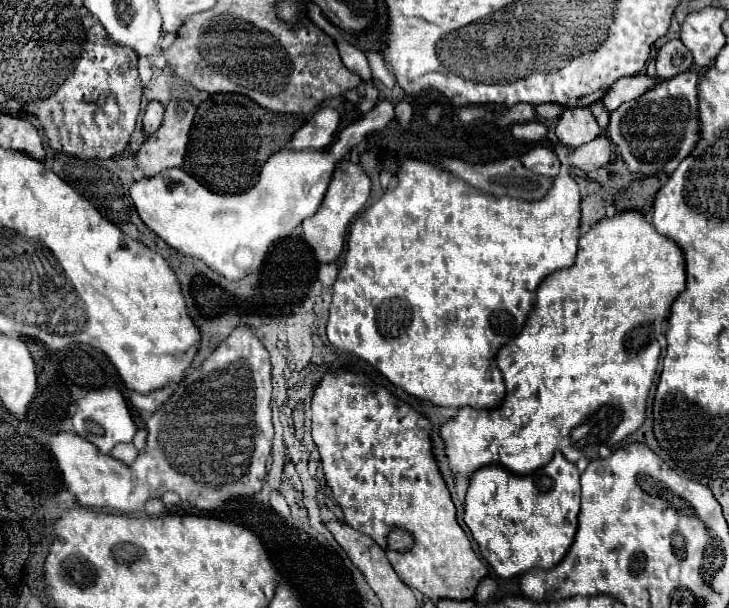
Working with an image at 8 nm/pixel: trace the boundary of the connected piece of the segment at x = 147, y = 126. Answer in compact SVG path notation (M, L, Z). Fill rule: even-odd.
M149 101L145 115L143 115L143 129L147 135L151 135L153 131L159 129L161 119L163 119L163 111L165 111L165 107L159 101Z

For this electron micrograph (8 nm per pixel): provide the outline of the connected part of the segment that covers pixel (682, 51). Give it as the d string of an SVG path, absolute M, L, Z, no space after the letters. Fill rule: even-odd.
M667 41L659 53L657 53L657 75L661 79L671 79L683 71L689 71L693 67L691 51L679 41Z

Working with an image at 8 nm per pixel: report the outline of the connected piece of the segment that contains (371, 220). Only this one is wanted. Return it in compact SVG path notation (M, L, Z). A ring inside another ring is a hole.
M405 159L397 171L399 183L395 189L389 189L383 193L379 201L375 201L363 215L355 219L349 231L347 239L347 253L345 263L339 269L337 281L333 285L333 301L329 309L329 323L327 323L327 337L329 343L345 353L353 353L373 367L377 367L393 385L401 387L409 395L415 395L419 399L431 401L435 405L443 407L465 407L473 405L475 409L489 409L499 405L499 401L505 395L505 383L501 377L501 371L495 365L495 353L501 345L509 343L519 335L519 331L525 325L525 319L533 307L535 301L535 289L537 285L555 269L563 269L573 265L577 255L577 241L579 241L579 187L567 173L567 169L561 169L561 173L555 177L551 189L547 195L539 201L523 201L523 199L511 199L511 197L493 197L483 195L481 191L467 185L463 179L451 175L449 171L423 161L423 159Z

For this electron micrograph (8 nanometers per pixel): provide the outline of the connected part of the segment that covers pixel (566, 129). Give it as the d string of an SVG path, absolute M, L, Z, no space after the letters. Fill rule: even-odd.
M588 107L564 108L563 115L557 123L557 137L563 145L575 149L583 143L589 143L599 133L597 121L591 115ZM571 139L583 139L583 141L571 141Z

